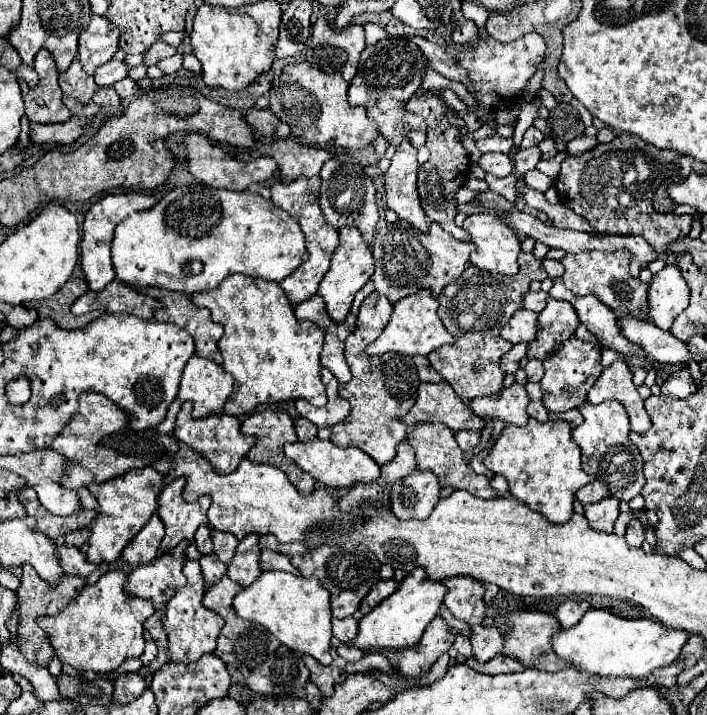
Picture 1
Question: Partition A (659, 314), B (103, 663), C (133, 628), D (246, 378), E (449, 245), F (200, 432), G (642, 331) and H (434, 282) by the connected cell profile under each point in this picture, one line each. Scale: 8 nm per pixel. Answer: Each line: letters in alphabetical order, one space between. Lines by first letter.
A
B C
D
E H
F
G

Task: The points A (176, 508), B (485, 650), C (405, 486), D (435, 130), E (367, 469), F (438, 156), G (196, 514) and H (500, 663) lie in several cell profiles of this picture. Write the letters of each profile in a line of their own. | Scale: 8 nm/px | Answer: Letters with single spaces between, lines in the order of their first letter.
A G
B
C
D F
E
H

